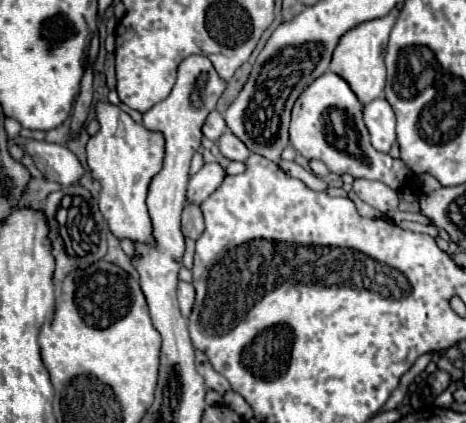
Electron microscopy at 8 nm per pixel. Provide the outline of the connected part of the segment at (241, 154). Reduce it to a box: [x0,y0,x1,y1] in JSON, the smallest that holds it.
[218,131,250,161]

